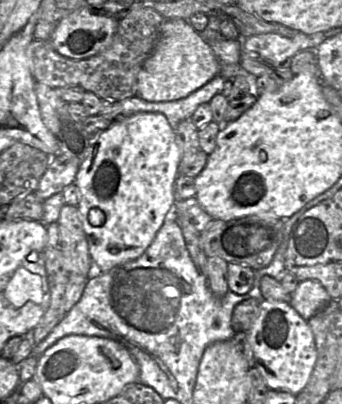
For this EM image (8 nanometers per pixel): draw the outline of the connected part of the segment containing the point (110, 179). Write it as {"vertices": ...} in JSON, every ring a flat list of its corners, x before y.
{"vertices":[[138,112,119,118,93,139,90,154,80,164,74,183,80,191,77,207,96,270,107,272,135,260,151,244,167,214,174,210,179,161,180,149,176,142,175,129,161,113]]}

